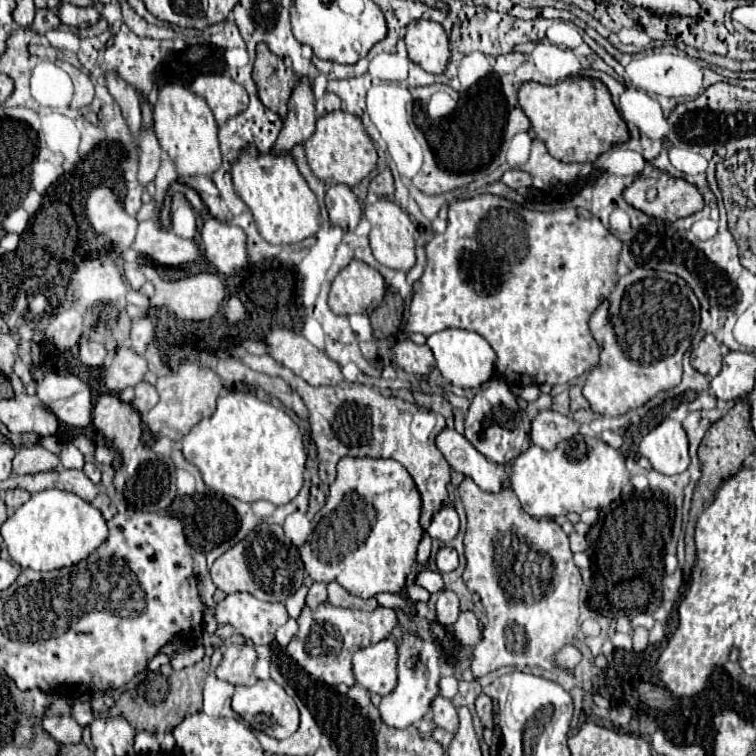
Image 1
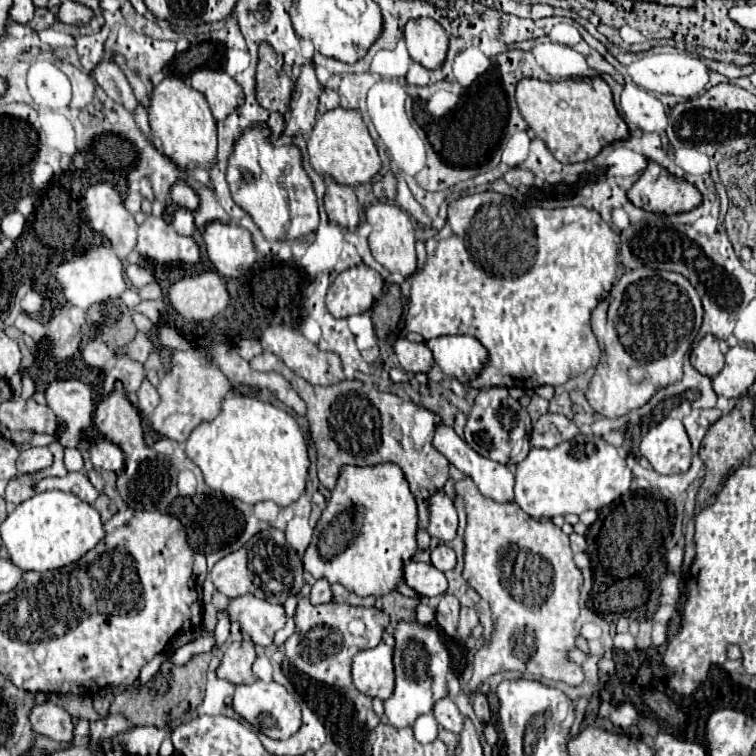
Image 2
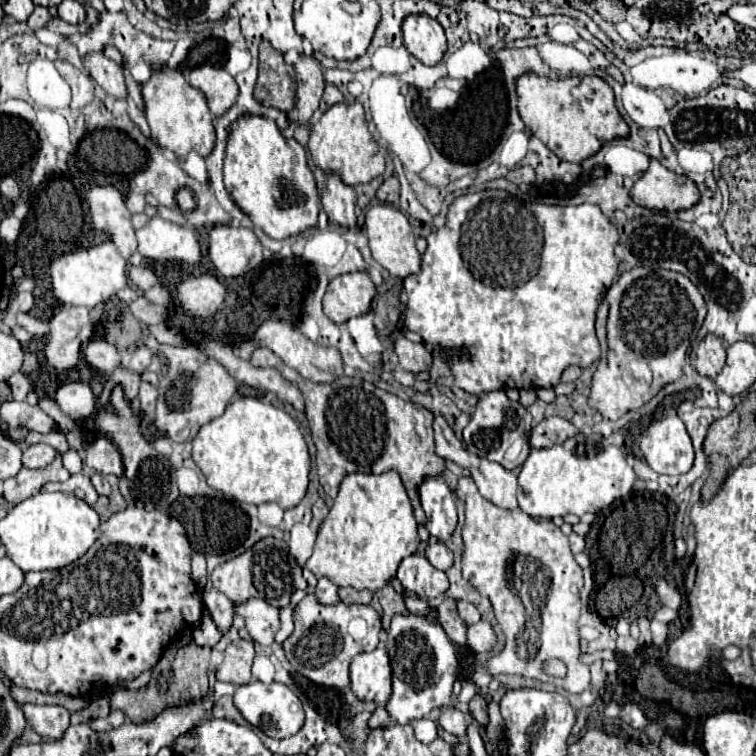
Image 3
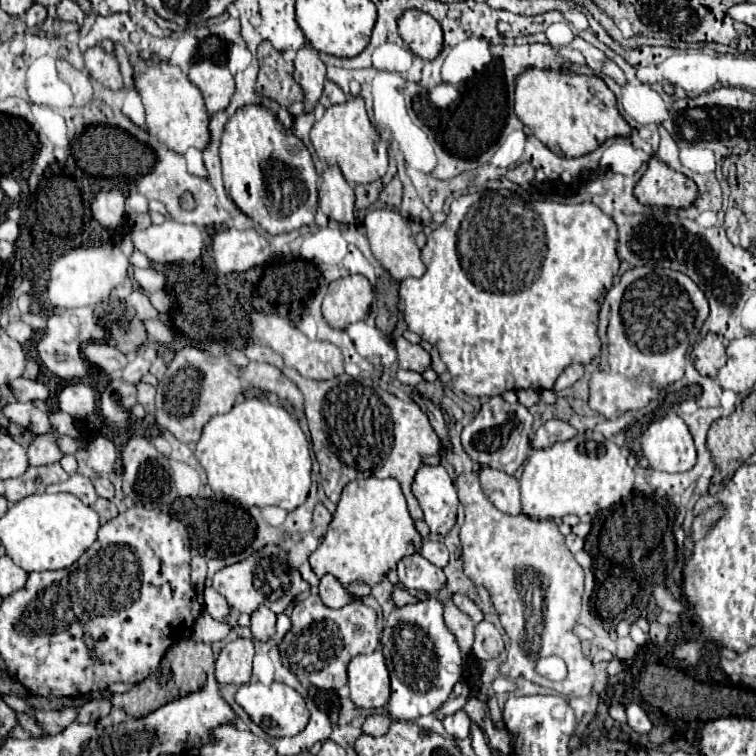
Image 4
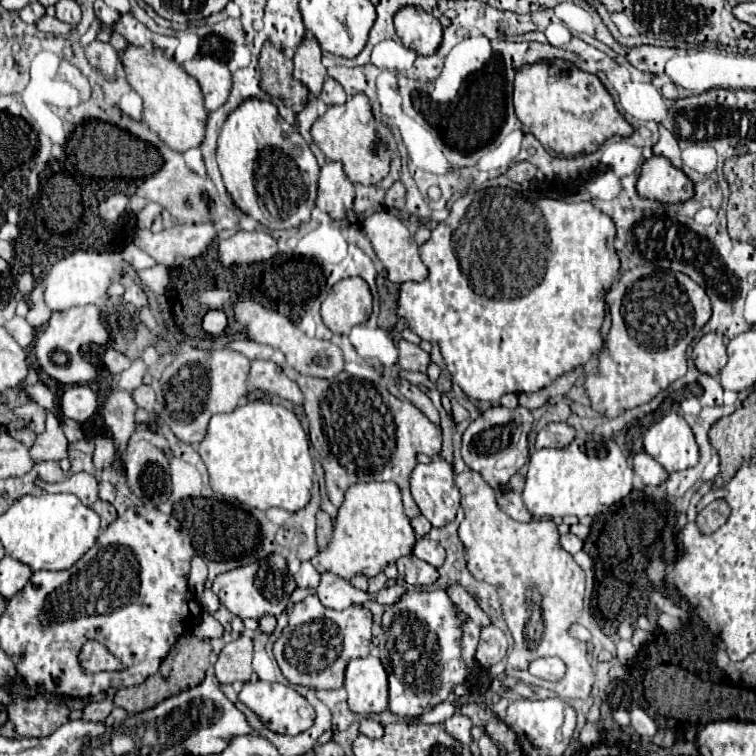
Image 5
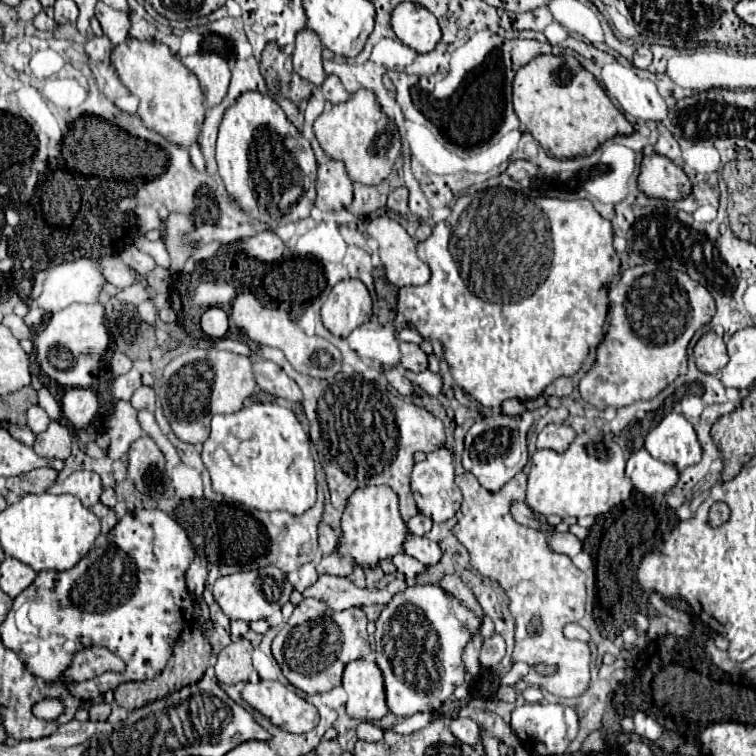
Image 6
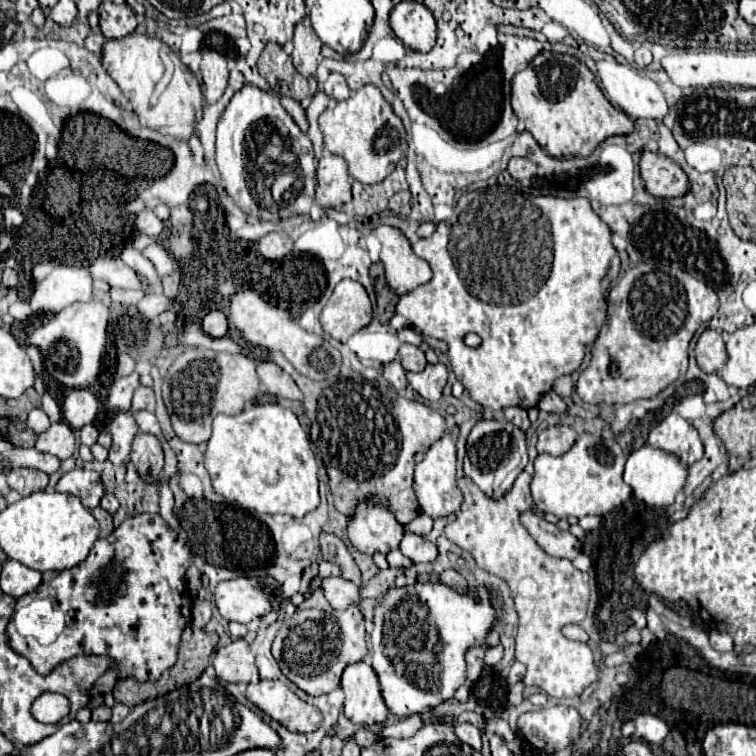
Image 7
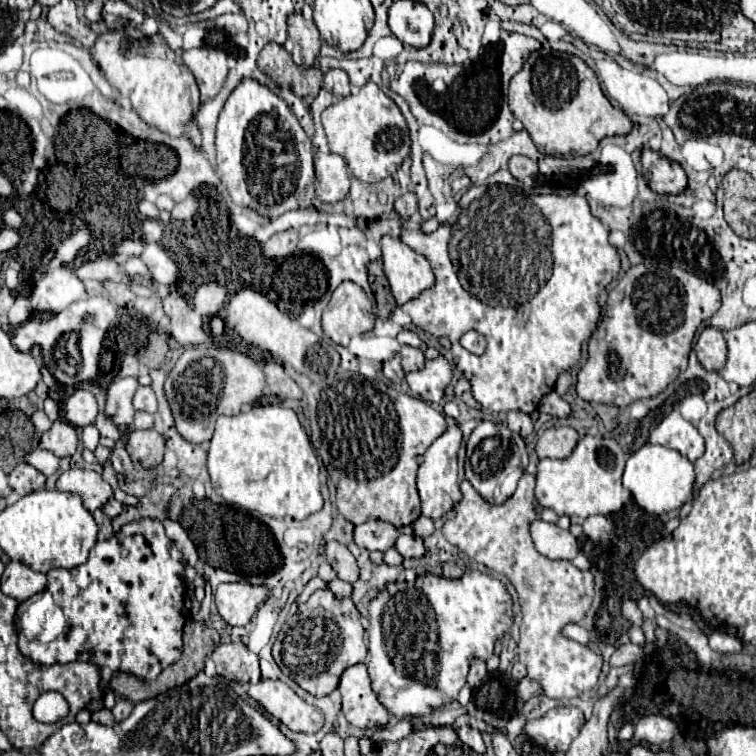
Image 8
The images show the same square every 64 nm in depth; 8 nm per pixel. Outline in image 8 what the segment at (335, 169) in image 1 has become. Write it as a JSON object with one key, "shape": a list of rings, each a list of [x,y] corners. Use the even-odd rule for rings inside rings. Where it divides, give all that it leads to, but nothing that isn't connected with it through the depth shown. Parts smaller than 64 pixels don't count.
{"shape":[[[368,82],[350,96],[335,96],[337,102],[322,114],[330,152],[340,154],[350,172],[362,182],[380,182],[394,174],[410,154],[410,136],[398,106],[374,84]]]}

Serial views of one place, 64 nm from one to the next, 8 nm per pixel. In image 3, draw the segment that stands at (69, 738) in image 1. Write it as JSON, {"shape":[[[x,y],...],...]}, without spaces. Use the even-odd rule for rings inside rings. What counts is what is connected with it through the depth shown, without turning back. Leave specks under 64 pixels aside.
{"shape":[[[24,704],[24,714],[30,728],[50,740],[62,738],[70,726],[70,712],[62,706]]]}

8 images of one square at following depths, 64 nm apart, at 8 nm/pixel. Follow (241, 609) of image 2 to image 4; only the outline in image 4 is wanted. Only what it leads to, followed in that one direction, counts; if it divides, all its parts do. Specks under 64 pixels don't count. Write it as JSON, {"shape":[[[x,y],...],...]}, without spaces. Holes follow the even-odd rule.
{"shape":[[[260,604],[250,614],[250,630],[256,640],[260,640],[260,642],[270,640],[276,632],[276,614],[270,608],[266,608],[264,604]]]}

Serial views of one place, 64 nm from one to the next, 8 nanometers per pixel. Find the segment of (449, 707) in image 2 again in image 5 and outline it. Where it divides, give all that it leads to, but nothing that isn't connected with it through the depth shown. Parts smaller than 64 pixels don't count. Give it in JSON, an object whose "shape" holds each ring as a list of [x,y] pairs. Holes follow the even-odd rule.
{"shape":[[[456,712],[452,718],[448,718],[444,722],[444,730],[454,736],[456,740],[460,740],[462,744],[468,744],[472,740],[470,736],[470,730],[472,730],[472,720],[460,712]]]}

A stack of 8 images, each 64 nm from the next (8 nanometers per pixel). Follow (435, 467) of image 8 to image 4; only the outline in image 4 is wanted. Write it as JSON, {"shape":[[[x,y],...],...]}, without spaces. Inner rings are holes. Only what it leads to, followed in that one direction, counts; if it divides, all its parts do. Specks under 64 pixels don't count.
{"shape":[[[442,464],[422,466],[412,484],[412,492],[424,510],[430,532],[446,536],[456,524],[458,496],[456,488]]]}

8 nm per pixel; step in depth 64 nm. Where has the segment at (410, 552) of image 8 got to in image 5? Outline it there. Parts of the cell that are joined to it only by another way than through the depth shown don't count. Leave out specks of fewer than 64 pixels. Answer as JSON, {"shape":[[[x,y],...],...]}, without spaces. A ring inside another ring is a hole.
{"shape":[[[418,538],[416,546],[414,546],[414,556],[430,562],[432,566],[442,566],[444,558],[446,558],[446,550],[430,538]]]}

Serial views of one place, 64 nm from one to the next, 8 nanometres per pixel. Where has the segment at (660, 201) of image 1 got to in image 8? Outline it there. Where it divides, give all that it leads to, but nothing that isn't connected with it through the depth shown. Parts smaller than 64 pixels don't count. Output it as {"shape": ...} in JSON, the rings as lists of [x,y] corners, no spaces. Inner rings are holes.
{"shape":[[[642,148],[642,174],[656,194],[680,194],[686,190],[686,174],[678,162],[664,158],[660,152]]]}

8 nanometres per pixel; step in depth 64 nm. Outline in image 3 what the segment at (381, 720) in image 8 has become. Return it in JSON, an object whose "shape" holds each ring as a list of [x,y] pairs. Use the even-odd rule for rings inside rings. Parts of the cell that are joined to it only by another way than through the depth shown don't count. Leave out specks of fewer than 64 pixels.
{"shape":[[[380,644],[372,652],[358,654],[350,664],[352,692],[360,700],[386,704],[392,694],[392,668],[386,646]]]}

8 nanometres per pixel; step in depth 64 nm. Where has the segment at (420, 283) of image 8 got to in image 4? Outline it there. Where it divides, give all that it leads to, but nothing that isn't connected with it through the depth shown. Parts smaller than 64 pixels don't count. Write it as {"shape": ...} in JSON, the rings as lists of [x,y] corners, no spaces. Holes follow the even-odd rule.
{"shape":[[[376,208],[366,214],[364,220],[368,240],[370,240],[370,250],[374,258],[390,272],[394,280],[404,280],[408,276],[420,276],[424,274],[424,264],[420,260],[420,248],[414,242],[414,234],[410,232],[406,220],[396,212],[396,210],[386,210],[386,208]]]}

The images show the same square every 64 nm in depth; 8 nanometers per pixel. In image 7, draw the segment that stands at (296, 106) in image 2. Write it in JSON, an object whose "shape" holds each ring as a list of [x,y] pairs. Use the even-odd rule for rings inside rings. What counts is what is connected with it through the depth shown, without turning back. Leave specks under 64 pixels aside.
{"shape":[[[300,22],[300,26],[296,26],[294,30],[294,68],[308,78],[316,78],[316,68],[320,62],[320,48],[322,42],[316,36],[316,32],[312,30],[312,26],[308,22]]]}

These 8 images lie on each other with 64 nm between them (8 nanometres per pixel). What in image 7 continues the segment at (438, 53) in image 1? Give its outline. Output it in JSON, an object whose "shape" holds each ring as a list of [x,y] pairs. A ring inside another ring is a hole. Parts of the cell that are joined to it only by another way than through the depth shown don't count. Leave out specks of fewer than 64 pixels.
{"shape":[[[400,2],[390,14],[394,34],[412,50],[428,52],[436,44],[436,20],[432,12],[418,2]]]}

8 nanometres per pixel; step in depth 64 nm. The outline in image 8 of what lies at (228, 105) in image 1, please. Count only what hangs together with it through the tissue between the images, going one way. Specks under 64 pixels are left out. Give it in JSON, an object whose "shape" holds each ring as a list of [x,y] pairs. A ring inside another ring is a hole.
{"shape":[[[194,48],[182,52],[182,62],[192,70],[196,76],[202,100],[214,98],[220,88],[224,86],[224,80],[228,76],[228,66],[226,66],[226,54],[218,48]]]}

